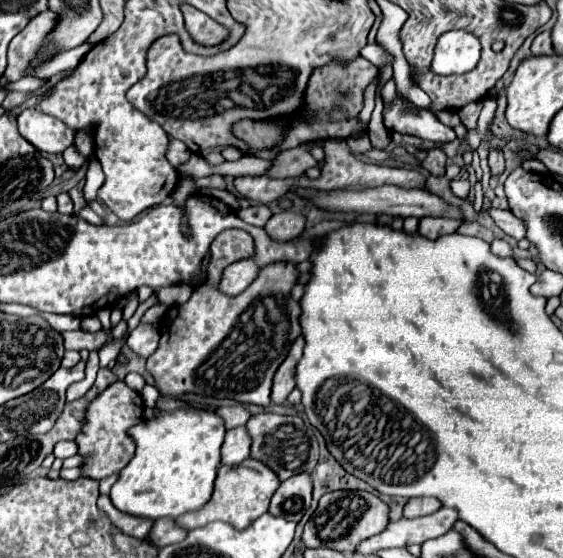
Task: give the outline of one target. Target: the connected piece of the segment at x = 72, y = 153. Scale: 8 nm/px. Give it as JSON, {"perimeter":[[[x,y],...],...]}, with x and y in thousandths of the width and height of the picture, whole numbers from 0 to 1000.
{"perimeter":[[[133,263],[119,265],[112,274],[112,283],[117,294],[123,294],[124,301],[137,299],[137,294],[149,294],[155,283],[144,278]]]}

